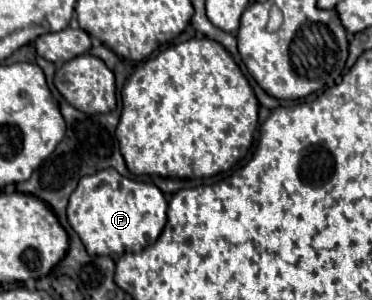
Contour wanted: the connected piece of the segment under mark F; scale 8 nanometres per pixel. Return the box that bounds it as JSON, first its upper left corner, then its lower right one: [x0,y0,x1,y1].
[68,169,166,255]

